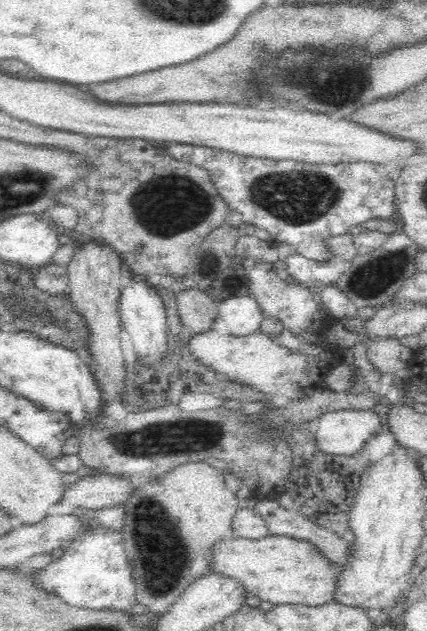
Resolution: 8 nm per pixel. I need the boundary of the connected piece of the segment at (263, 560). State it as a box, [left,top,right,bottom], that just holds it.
[214,535,346,605]

